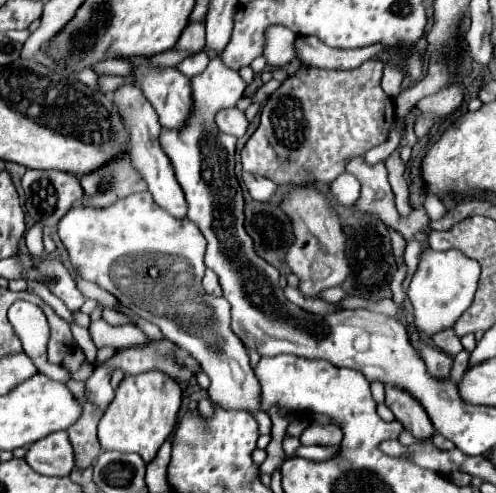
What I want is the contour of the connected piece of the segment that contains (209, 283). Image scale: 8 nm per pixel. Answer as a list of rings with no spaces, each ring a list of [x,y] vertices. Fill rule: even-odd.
[[[210,269],[206,271],[206,275],[204,275],[204,279],[202,279],[202,285],[204,285],[206,293],[216,295],[216,297],[222,295],[222,287],[220,287],[220,283],[218,283],[218,275],[216,275],[214,271],[210,271]]]

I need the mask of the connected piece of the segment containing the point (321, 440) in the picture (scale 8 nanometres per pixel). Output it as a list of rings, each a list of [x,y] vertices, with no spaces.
[[[310,422],[300,436],[303,445],[337,445],[341,442],[343,433],[341,429],[334,425],[319,425]]]

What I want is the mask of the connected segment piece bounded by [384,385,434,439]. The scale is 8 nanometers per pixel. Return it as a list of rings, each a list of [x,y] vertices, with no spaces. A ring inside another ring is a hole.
[[[384,385],[384,389],[386,389],[386,405],[404,425],[404,429],[412,431],[412,435],[418,439],[426,439],[434,433],[432,421],[416,397],[394,385]]]

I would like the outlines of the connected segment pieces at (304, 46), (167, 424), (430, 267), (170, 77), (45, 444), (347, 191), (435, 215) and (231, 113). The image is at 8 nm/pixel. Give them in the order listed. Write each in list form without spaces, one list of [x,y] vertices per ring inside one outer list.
[[[298,37],[296,49],[298,49],[298,59],[304,65],[332,69],[332,71],[352,71],[360,67],[364,61],[370,61],[376,55],[380,55],[386,47],[376,43],[362,49],[330,49],[316,37]]]
[[[148,371],[140,375],[126,375],[116,389],[112,403],[98,423],[98,439],[104,451],[138,453],[146,463],[156,457],[160,445],[174,431],[178,409],[182,403],[182,389],[178,381],[162,371]]]
[[[456,249],[422,251],[418,271],[414,273],[410,287],[408,287],[408,299],[414,307],[414,325],[418,333],[424,337],[434,337],[436,333],[454,327],[460,315],[472,305],[478,279],[480,279],[478,261],[468,259],[460,251]]]
[[[132,59],[130,63],[136,65],[136,81],[144,93],[144,97],[152,103],[154,111],[158,113],[160,125],[164,129],[180,129],[184,125],[184,121],[190,119],[192,113],[192,87],[190,87],[190,79],[186,75],[182,75],[180,71],[176,71],[174,67],[164,67],[164,69],[154,69],[146,65],[146,59]]]
[[[58,431],[56,435],[48,435],[32,443],[26,453],[26,461],[42,475],[68,477],[74,469],[74,453],[68,433]]]
[[[342,173],[330,185],[330,195],[338,205],[350,207],[360,195],[360,181],[354,179],[354,175],[350,175],[350,173]]]
[[[434,193],[426,195],[426,199],[424,199],[424,209],[426,209],[426,213],[430,215],[430,219],[432,219],[432,221],[440,219],[440,217],[446,213],[444,205],[440,203],[440,199],[438,199]]]
[[[222,109],[216,113],[214,121],[222,133],[228,133],[234,137],[242,137],[248,129],[248,121],[246,121],[244,113],[238,109]]]

